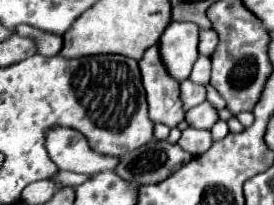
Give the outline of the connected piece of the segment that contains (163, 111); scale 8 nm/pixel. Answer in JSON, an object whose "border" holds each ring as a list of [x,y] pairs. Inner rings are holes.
{"border":[[[157,45],[145,51],[145,55],[139,59],[139,69],[147,91],[151,121],[177,127],[185,119],[183,103],[179,97],[179,81],[169,77],[165,65],[161,65]]]}

